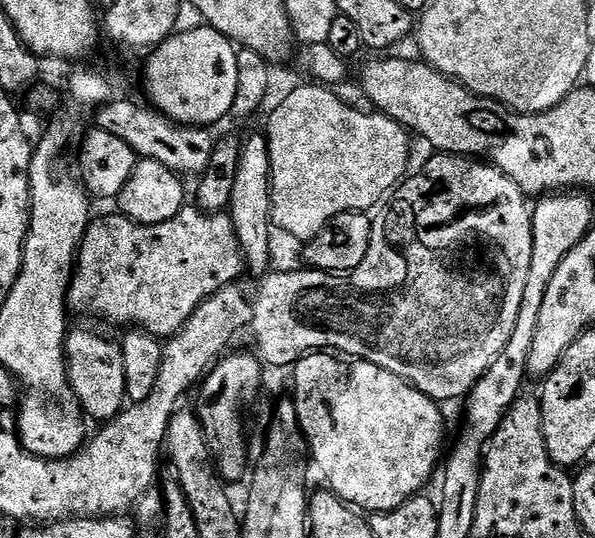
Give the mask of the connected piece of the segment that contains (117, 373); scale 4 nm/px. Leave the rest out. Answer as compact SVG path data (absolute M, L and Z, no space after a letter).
M72 327L67 333L67 380L80 408L90 419L92 416L98 422L113 420L128 403L123 349L91 328Z

